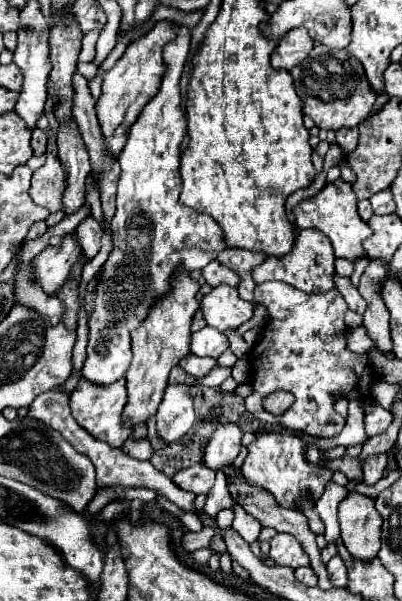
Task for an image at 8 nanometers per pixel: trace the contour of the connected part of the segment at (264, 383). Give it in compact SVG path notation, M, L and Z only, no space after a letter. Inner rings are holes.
M280 281L256 285L254 301L268 307L272 321L248 357L254 369L254 391L244 399L246 409L262 423L282 425L286 429L302 431L314 437L338 435L344 427L344 419L334 409L336 401L366 401L370 399L370 391L374 387L370 355L354 353L346 345L346 301L334 289L324 295L306 295ZM280 389L294 393L296 401L284 415L276 417L262 407L262 399L268 393Z

